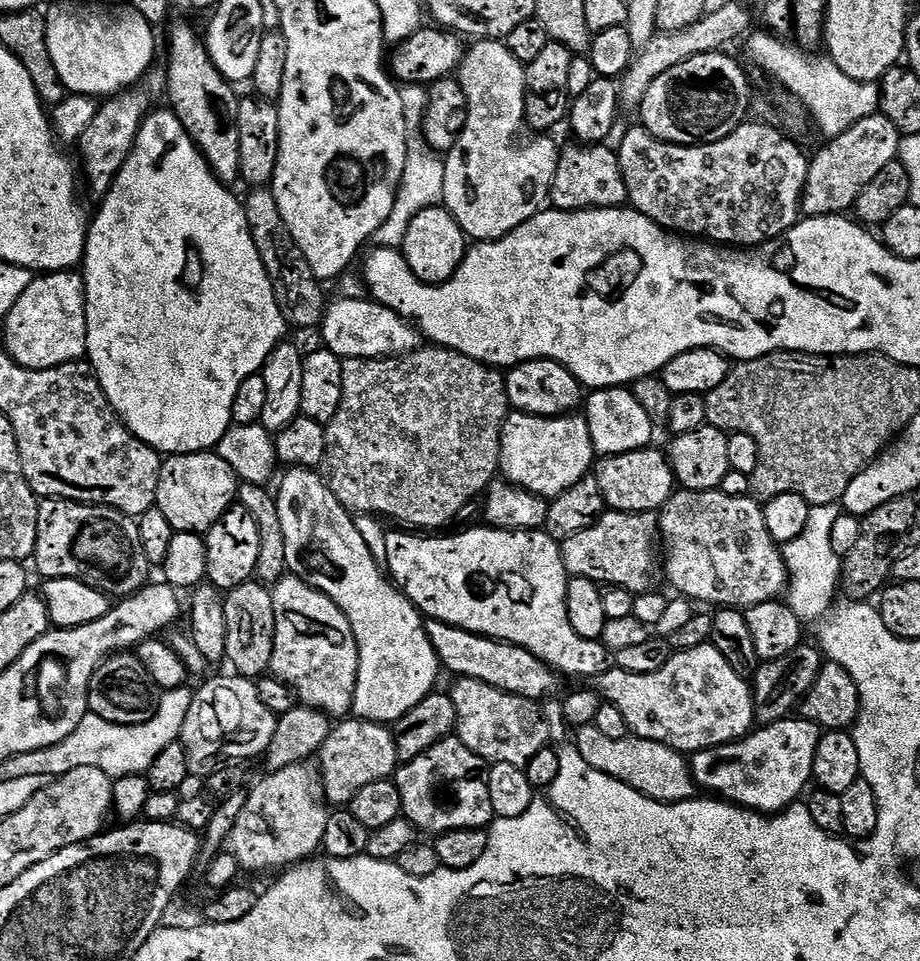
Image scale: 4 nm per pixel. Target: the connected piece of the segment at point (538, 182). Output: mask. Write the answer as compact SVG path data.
M476 40L473 48L463 53L463 63L458 68L458 79L468 99L468 121L456 146L444 160L444 199L449 212L460 224L465 237L476 242L499 240L532 219L549 203L552 179L556 173L558 144L552 140L532 140L525 148L512 148L520 127L525 127L524 112L525 65L510 54L507 43L498 40Z

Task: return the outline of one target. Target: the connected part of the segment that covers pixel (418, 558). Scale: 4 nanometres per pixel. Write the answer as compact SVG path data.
M483 526L484 528L472 528L469 532L460 532L457 536L440 536L444 534L436 534L433 540L423 540L423 535L408 534L412 536L403 536L400 532L387 533L388 541L386 542L386 561L387 571L390 573L391 579L397 588L401 589L405 596L420 609L425 617L435 618L444 624L452 625L454 628L463 628L467 632L473 632L480 637L487 637L490 640L507 642L515 645L517 648L524 648L528 652L532 652L543 664L547 664L551 669L555 669L557 673L568 676L593 676L599 678L609 671L610 653L604 647L600 640L587 640L582 638L574 630L574 626L568 617L568 585L570 577L568 571L564 568L564 558L562 548L557 541L553 540L544 530L501 530L491 526Z

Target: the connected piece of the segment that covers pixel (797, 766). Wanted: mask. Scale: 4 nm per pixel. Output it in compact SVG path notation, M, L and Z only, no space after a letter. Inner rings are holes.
M777 718L760 726L764 728L757 727L749 732L743 740L695 753L694 768L699 783L720 792L733 792L735 803L753 812L779 814L793 807L799 801L796 799L805 795L804 787L813 783L812 771L822 737L819 724L811 724L803 718L795 719Z

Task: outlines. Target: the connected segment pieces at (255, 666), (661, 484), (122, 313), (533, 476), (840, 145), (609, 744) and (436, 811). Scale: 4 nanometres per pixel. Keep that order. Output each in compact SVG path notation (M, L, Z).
M249 582L231 589L223 601L226 624L227 663L232 663L244 678L260 676L272 666L276 649L276 615L271 591L263 583Z
M652 446L640 448L635 452L619 453L599 461L594 475L598 486L604 495L605 505L613 512L651 512L659 513L667 504L674 491L674 471L669 457L660 452L655 452Z
M165 110L151 116L152 113L141 123L140 133L136 136L136 147L120 169L107 196L103 197L101 204L104 205L101 206L100 213L94 216L90 224L82 261L82 279L88 306L87 359L92 360L91 371L100 381L106 398L112 403L112 409L138 439L164 454L207 452L215 449L215 444L221 439L220 444L229 435L234 424L232 411L238 390L246 382L246 378L257 375L263 369L264 363L285 339L286 321L258 254L258 246L254 246L254 238L248 229L245 205L241 201L239 204L232 193L233 189L225 186L212 173L212 168L204 161L199 146L190 138L175 112Z
M513 411L504 424L504 437L500 443L500 467L509 485L515 486L536 498L555 498L573 488L594 468L594 445L589 421L580 414L566 416L530 416L527 412Z
M883 114L864 117L844 133L831 137L828 145L808 161L808 177L802 197L803 215L838 216L847 213L862 190L866 190L866 186L878 178L878 173L898 159L901 139L900 129Z
M581 727L580 737L574 740L582 758L594 770L630 786L635 792L641 792L656 800L659 804L679 804L681 800L691 799L694 795L696 780L687 757L676 752L668 744L659 744L653 740L644 740L640 736L629 735L621 740L606 738L606 734L596 731L595 727Z
M459 739L440 741L424 755L411 761L407 768L404 784L399 785L400 797L404 803L403 815L421 833L447 834L484 830L489 827L488 823L493 823L496 811L491 802L490 772L486 761L473 754Z

